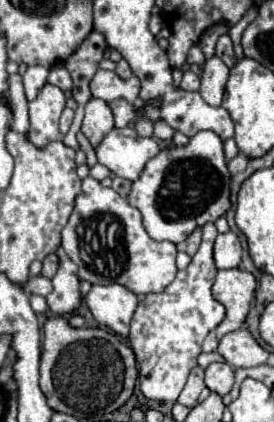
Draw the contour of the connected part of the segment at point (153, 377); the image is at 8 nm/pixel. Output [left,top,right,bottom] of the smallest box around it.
[130,222,224,402]

